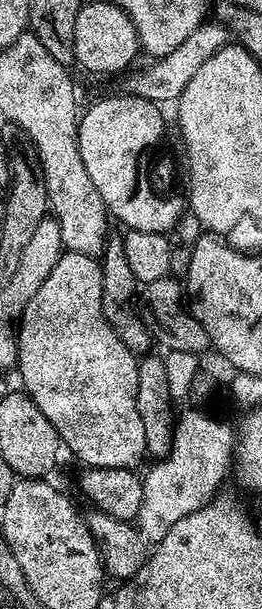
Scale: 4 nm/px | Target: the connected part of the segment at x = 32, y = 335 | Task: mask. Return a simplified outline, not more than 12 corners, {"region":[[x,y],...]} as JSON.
{"region":[[64,252],[17,326],[22,388],[87,467],[145,457],[136,354]]}

